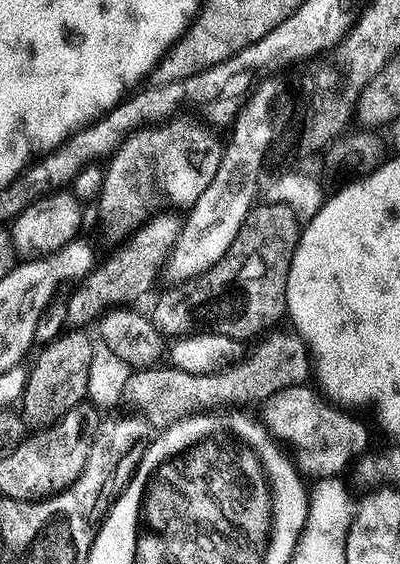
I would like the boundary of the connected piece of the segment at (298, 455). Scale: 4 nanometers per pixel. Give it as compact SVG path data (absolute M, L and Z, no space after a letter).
M309 386L279 390L279 394L260 405L259 412L259 420L273 440L289 444L288 451L305 478L340 477L357 454L370 447L364 422L356 420L352 411L334 406L320 391L312 392Z

